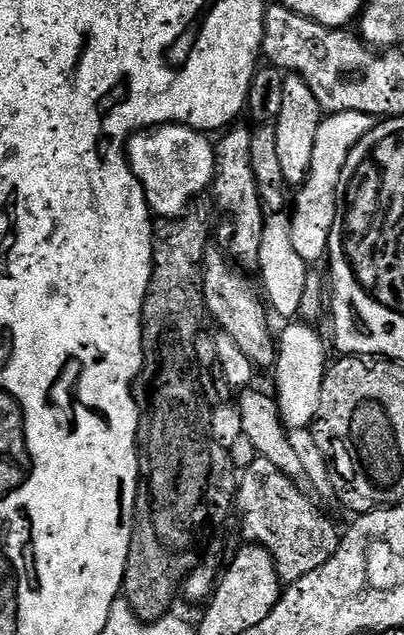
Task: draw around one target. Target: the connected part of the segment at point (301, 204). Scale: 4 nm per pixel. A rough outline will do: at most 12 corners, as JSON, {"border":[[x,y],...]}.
{"border":[[360,111],[323,116],[293,198],[292,247],[327,256],[344,163],[372,131]]}

